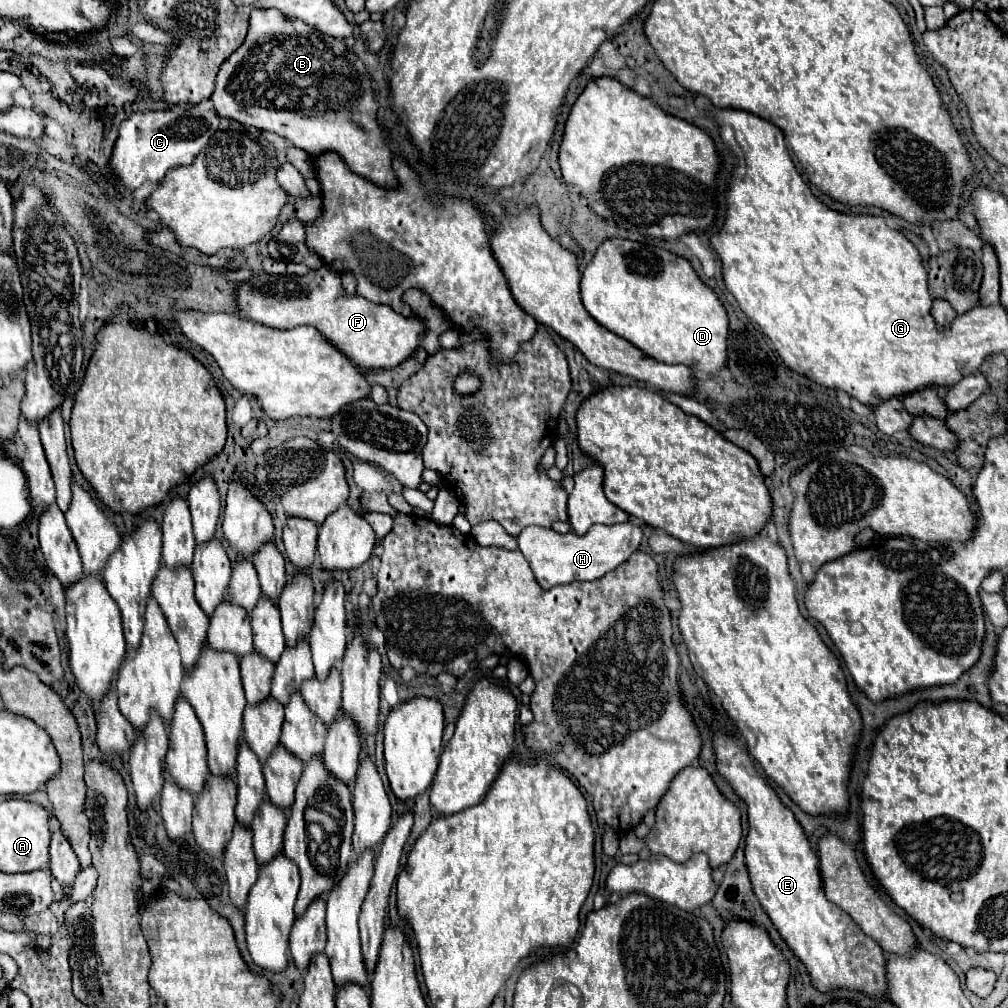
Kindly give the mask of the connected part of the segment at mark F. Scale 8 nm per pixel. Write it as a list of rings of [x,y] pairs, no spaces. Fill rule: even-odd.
[[[327,266],[313,270],[307,276],[275,276],[259,272],[235,288],[235,304],[241,318],[251,322],[291,330],[309,324],[317,328],[329,344],[345,352],[361,372],[375,368],[393,368],[407,360],[417,348],[423,324],[417,318],[403,318],[385,304],[373,304],[357,294],[347,296],[341,288],[341,278]]]

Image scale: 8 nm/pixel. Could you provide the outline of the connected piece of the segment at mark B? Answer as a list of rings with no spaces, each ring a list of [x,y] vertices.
[[[279,10],[251,12],[249,34],[245,42],[233,52],[233,56],[223,62],[211,100],[219,118],[275,132],[309,154],[337,152],[359,176],[365,176],[375,184],[383,184],[385,188],[393,188],[395,184],[391,170],[391,150],[385,142],[383,130],[375,120],[377,102],[373,98],[373,88],[369,84],[363,62],[359,62],[353,52],[345,48],[343,40],[331,36],[323,38],[299,20],[285,20]]]

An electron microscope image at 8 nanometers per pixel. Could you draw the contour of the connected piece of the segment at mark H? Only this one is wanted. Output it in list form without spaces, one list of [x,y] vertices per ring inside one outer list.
[[[595,524],[587,534],[575,536],[573,532],[557,534],[549,528],[539,526],[527,526],[519,536],[517,544],[521,554],[527,558],[537,584],[543,590],[551,590],[559,584],[571,584],[577,580],[595,580],[605,576],[607,572],[615,570],[623,562],[629,560],[629,556],[637,550],[641,544],[643,532],[635,524],[615,524],[615,526],[603,526]]]

